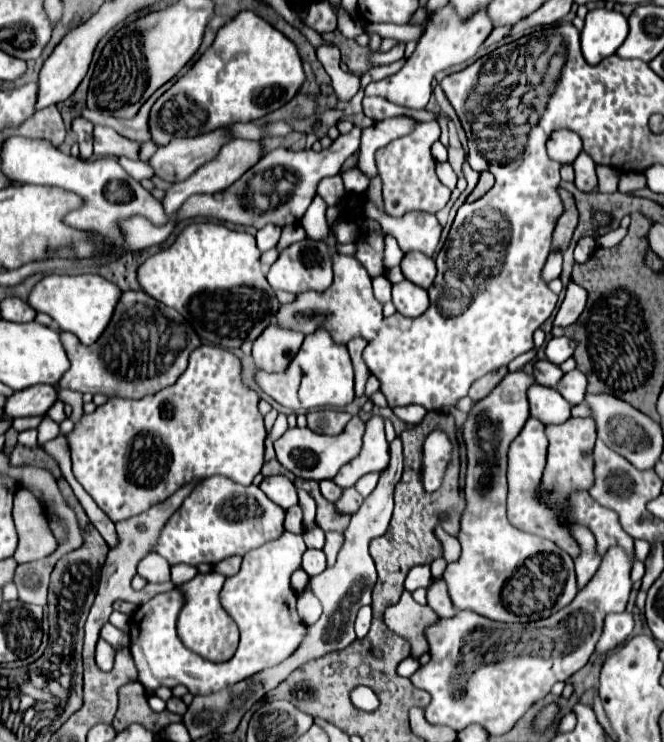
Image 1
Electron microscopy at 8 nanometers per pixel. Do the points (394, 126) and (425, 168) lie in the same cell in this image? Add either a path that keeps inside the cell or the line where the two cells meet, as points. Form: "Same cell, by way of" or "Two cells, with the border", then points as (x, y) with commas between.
Two cells, with the border (378, 174), (375, 161), (378, 150), (386, 147), (389, 143), (395, 142), (395, 139), (408, 135), (408, 132), (411, 132), (418, 122)

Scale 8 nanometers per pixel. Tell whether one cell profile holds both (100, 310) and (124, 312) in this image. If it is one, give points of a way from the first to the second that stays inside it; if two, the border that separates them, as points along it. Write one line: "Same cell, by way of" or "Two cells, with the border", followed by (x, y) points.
Two cells, with the border (98, 338), (102, 336), (103, 331), (106, 331), (107, 325), (111, 322), (111, 317), (114, 315), (114, 310), (121, 298), (122, 291)

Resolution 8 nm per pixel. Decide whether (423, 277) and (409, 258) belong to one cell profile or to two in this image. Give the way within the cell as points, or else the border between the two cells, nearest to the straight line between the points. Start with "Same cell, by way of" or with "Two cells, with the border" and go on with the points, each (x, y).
Same cell, by way of (412, 271)

